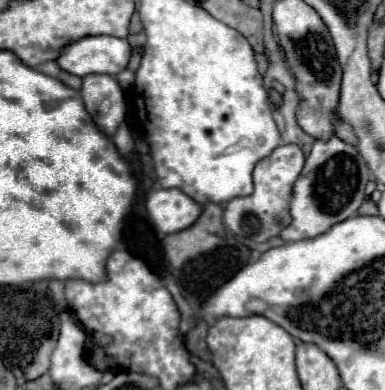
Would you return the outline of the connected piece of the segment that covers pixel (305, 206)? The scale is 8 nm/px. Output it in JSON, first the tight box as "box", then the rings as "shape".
{"box":[279,137,369,241],"shape":[[[337,137],[329,141],[315,141],[305,161],[305,167],[293,185],[289,205],[291,223],[279,233],[279,237],[283,241],[313,239],[317,235],[323,235],[335,223],[353,217],[365,199],[363,191],[367,181],[369,181],[369,169],[365,165],[365,159],[353,145],[347,145]]]}

